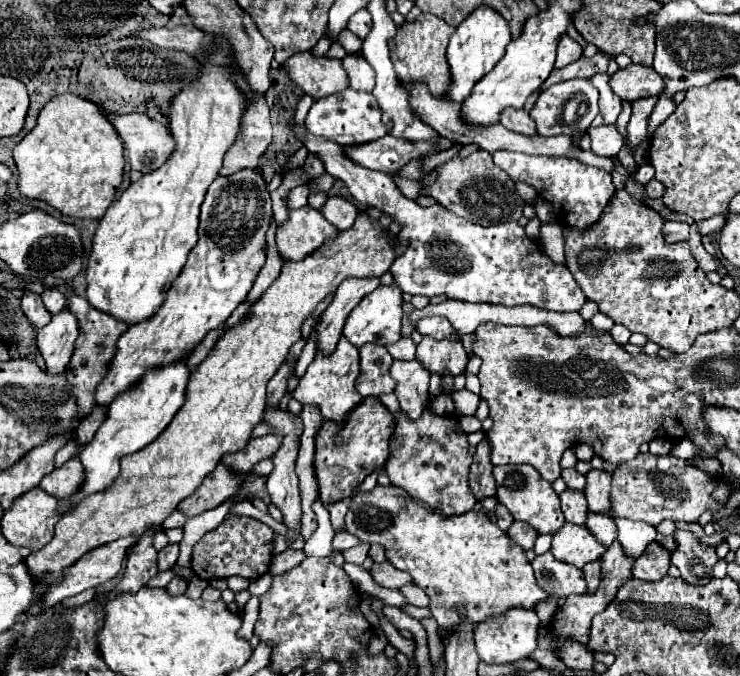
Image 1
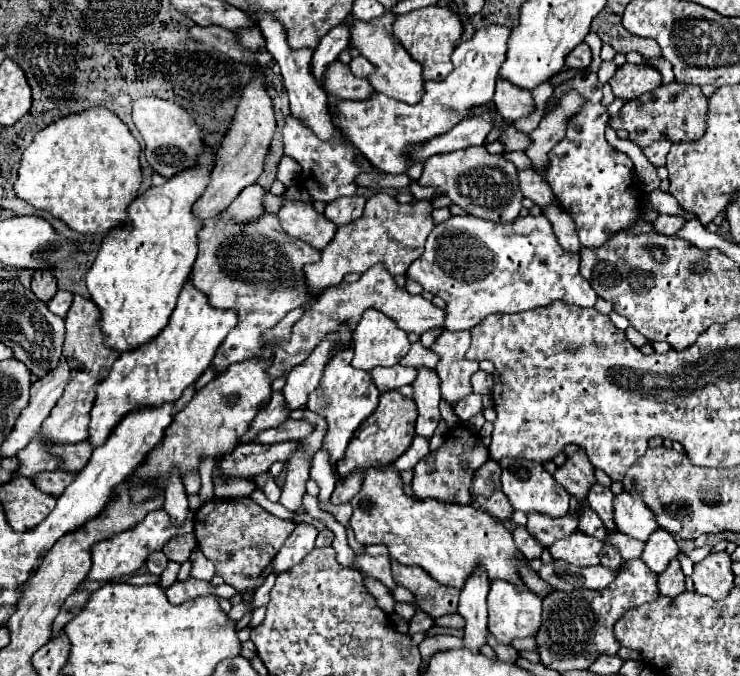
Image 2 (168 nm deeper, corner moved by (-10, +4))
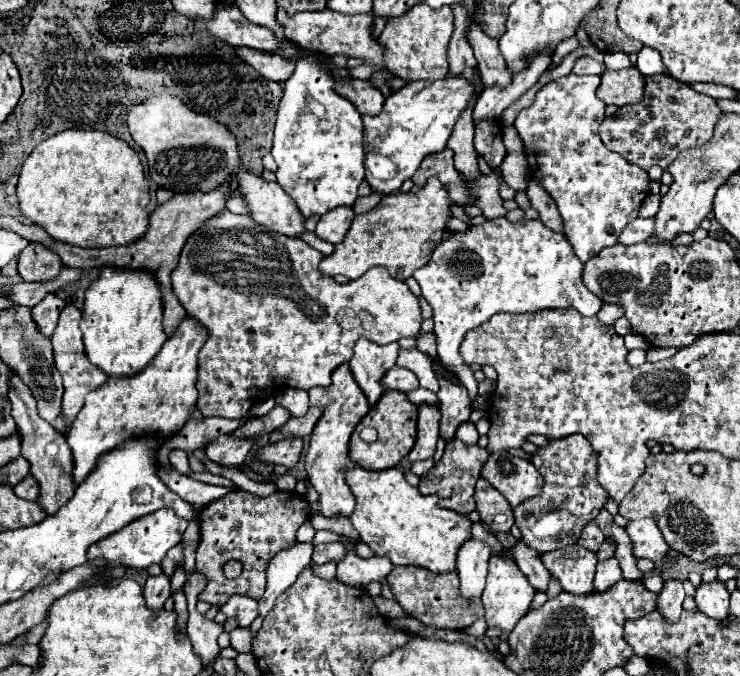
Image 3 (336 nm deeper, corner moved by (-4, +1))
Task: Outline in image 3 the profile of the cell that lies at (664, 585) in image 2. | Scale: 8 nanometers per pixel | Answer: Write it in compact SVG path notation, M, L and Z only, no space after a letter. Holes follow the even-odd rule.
M670 580L664 584L664 590L658 596L658 612L668 624L674 624L680 620L682 614L682 602L684 602L684 588L682 582Z

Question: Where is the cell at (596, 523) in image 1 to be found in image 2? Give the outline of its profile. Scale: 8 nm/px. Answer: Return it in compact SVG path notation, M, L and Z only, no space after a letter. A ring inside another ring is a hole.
M612 531L606 535L604 543L612 545L614 549L618 549L618 553L622 555L622 559L636 559L642 555L642 541L636 543L634 537L628 537L620 531Z

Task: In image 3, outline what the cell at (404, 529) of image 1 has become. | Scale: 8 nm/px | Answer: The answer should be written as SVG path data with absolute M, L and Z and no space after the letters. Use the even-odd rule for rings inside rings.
M362 466L348 468L346 484L356 498L354 516L350 516L360 540L366 542L374 554L390 558L394 566L412 564L442 574L452 572L454 556L462 542L470 540L470 520L458 512L450 512L438 506L438 496L424 496L418 488L410 486L404 472L390 470L366 470Z

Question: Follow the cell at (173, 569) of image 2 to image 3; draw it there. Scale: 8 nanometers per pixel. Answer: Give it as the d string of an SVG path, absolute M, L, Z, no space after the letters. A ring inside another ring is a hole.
M150 576L144 586L144 600L146 606L154 612L164 608L164 602L170 598L170 580L166 576Z

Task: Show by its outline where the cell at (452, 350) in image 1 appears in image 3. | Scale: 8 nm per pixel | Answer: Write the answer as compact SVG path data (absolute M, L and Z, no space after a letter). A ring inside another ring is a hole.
M438 374L438 380L440 380L438 398L440 398L440 412L442 412L440 436L446 442L452 442L458 426L468 422L468 418L472 414L472 404L470 404L470 398L468 398L468 392L464 386L458 386L458 384L442 378L440 374Z

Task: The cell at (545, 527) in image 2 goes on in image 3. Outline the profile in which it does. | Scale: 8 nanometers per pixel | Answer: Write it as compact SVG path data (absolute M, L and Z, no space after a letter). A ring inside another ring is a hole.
M582 434L560 440L550 438L546 446L540 446L532 454L530 462L544 476L544 488L538 496L528 498L514 508L516 526L520 528L524 542L540 554L576 544L582 528L600 514L608 500L608 492L596 478L598 464L592 444Z

